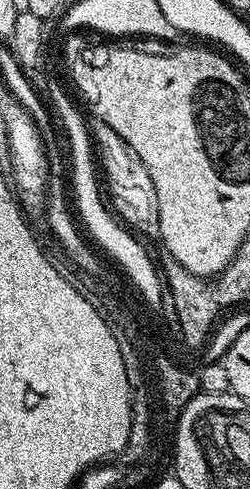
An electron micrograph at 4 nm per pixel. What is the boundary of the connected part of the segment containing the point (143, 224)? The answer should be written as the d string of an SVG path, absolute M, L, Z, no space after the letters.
M96 120L92 124L91 137L95 142L100 168L102 165L105 173L104 177L102 171L103 181L104 184L105 181L107 183L105 189L108 198L109 195L111 197L109 203L114 214L132 230L138 231L137 229L141 229L145 235L158 234L160 232L158 227L159 199L147 167L143 166L142 161L132 153L129 145L118 135L118 132L112 130L102 121Z

